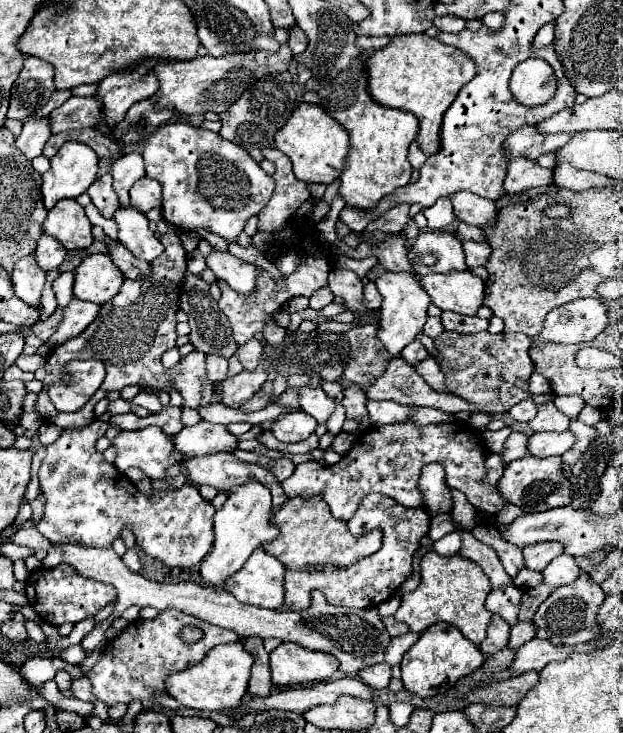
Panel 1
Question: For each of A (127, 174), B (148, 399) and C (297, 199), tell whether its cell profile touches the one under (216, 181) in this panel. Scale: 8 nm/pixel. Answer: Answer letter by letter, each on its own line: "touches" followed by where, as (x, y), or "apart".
A: touches (143, 163)
B: apart
C: touches (270, 197)

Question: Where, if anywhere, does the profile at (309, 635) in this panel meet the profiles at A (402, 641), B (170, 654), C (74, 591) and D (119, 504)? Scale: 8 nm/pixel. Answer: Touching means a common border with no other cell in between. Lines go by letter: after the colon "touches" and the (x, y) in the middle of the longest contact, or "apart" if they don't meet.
A: touches (386, 649)
B: touches (203, 620)
C: touches (85, 576)
D: touches (82, 545)

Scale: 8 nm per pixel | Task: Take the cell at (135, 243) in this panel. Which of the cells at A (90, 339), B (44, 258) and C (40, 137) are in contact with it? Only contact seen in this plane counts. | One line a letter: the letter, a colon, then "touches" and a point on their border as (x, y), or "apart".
A: touches (162, 251)
B: apart
C: apart

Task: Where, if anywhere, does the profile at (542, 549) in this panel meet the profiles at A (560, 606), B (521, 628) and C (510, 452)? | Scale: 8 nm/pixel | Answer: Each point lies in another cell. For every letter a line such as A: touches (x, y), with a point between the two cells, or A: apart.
A: apart
B: apart
C: apart

